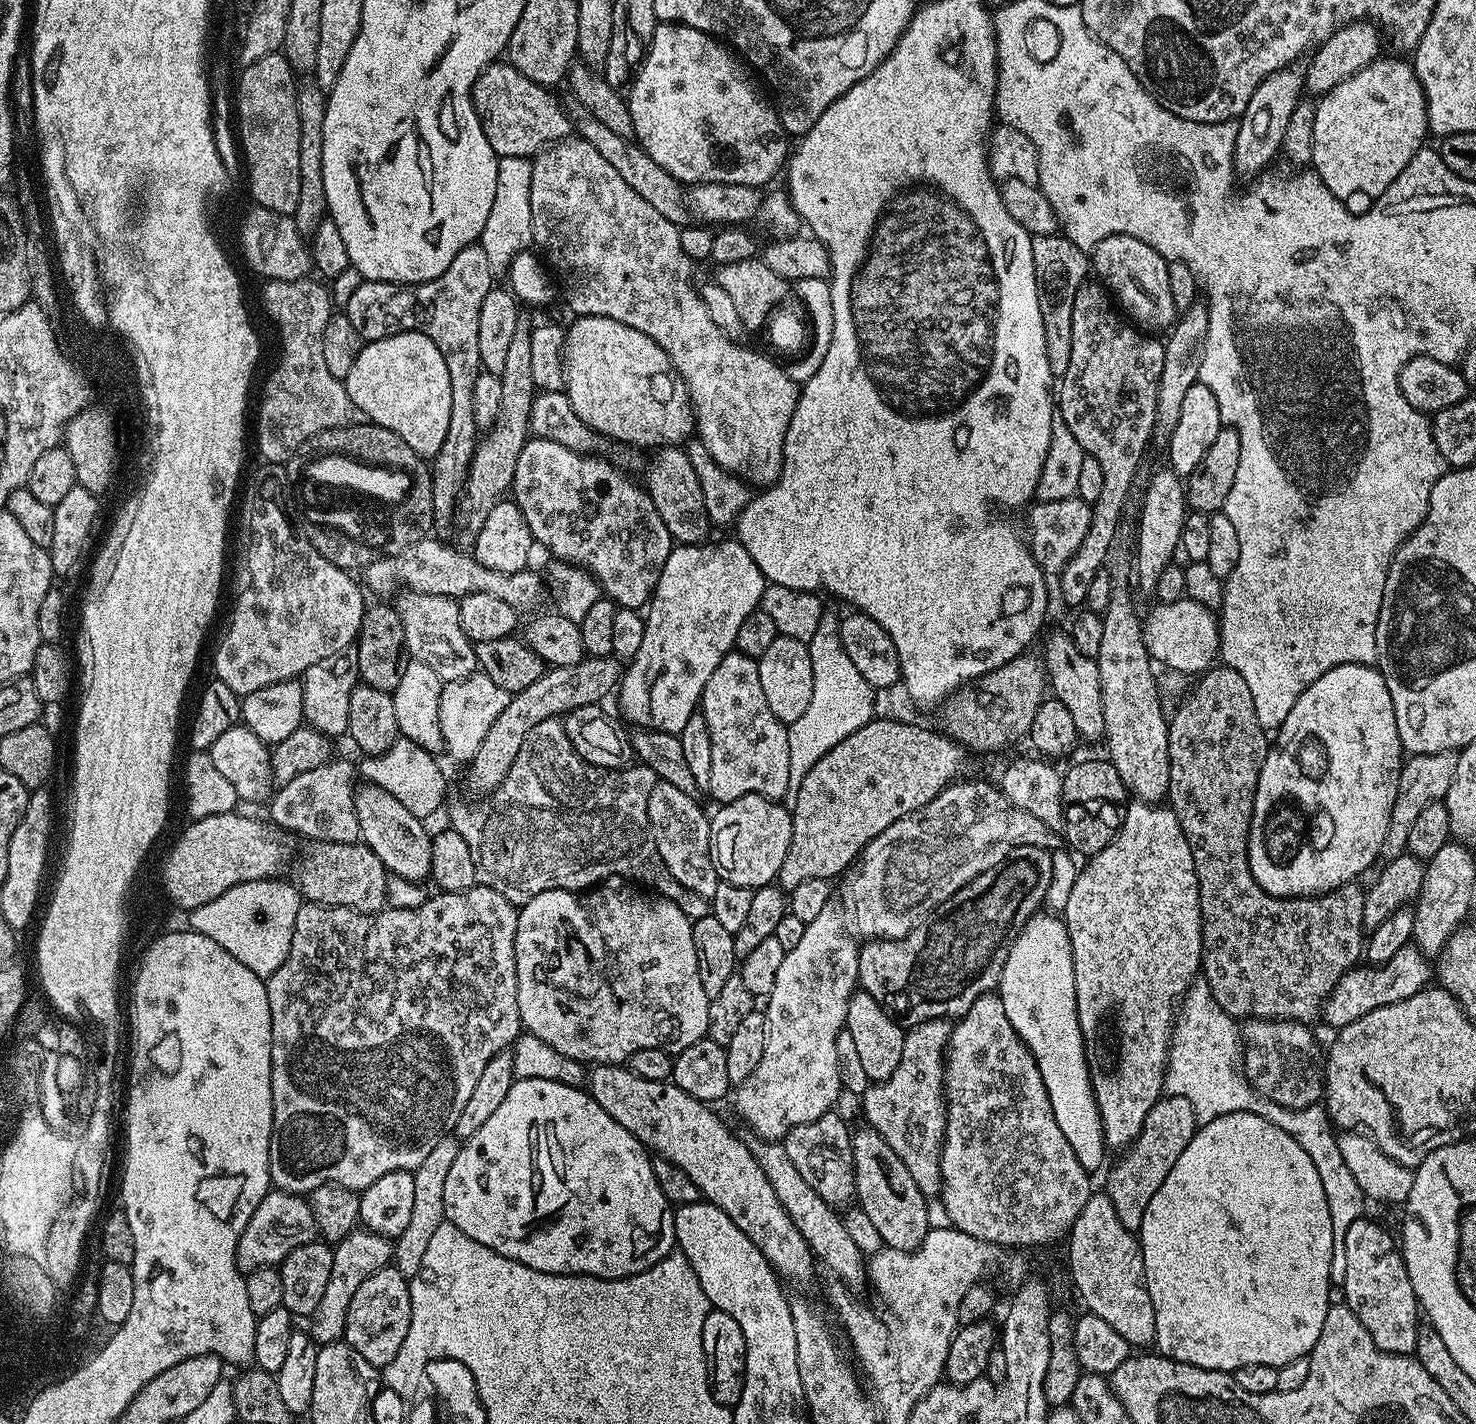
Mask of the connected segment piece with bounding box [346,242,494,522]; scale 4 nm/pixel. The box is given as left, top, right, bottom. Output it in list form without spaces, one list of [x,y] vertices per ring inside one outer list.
[[[474,243],[458,250],[458,258],[446,266],[438,278],[415,286],[397,286],[365,280],[354,290],[346,306],[346,315],[361,341],[377,340],[399,332],[421,332],[442,350],[446,358],[446,370],[450,370],[452,405],[450,406],[450,430],[446,430],[446,442],[431,461],[434,514],[437,521],[451,521],[457,507],[458,497],[464,491],[468,471],[475,456],[478,429],[474,418],[474,382],[482,371],[478,354],[478,313],[482,301],[494,286],[494,270],[486,259],[486,250]]]

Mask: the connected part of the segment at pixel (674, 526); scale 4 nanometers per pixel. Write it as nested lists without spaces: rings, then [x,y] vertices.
[[[661,446],[651,453],[646,489],[676,544],[702,544],[709,539],[710,521],[698,474],[694,474],[687,451],[680,446]]]

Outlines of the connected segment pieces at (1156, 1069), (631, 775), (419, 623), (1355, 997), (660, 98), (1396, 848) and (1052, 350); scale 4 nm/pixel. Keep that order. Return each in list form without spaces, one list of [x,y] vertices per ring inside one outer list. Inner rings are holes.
[[[1132,802],[1124,810],[1120,821],[1120,831],[1108,843],[1106,850],[1091,857],[1085,863],[1088,865],[1085,868],[1083,865],[1077,871],[1074,890],[1070,890],[1070,898],[1062,913],[1064,925],[1068,928],[1070,950],[1074,958],[1074,990],[1078,1002],[1078,1026],[1084,1035],[1084,1053],[1104,1131],[1104,1143],[1109,1149],[1117,1148],[1117,1150],[1123,1150],[1134,1143],[1142,1130],[1142,1122],[1146,1122],[1146,1114],[1150,1114],[1150,1110],[1164,1092],[1164,1067],[1168,1064],[1168,1044],[1172,1040],[1172,1026],[1176,1023],[1178,1005],[1183,1000],[1184,993],[1187,992],[1192,981],[1197,979],[1204,958],[1198,874],[1194,870],[1194,854],[1190,854],[1190,842],[1186,842],[1186,834],[1182,834],[1182,826],[1178,822],[1175,812],[1171,807],[1160,802],[1154,804]]]
[[[553,718],[538,722],[538,726],[534,726],[534,730],[530,730],[526,734],[526,738],[518,750],[518,758],[514,758],[514,766],[510,766],[510,770],[508,771],[509,776],[502,778],[500,787],[491,789],[489,796],[492,797],[485,804],[456,804],[452,808],[450,827],[458,834],[462,834],[466,846],[470,846],[470,854],[474,857],[476,883],[484,884],[488,888],[498,890],[498,894],[505,896],[511,904],[523,906],[526,902],[530,902],[530,898],[534,898],[546,890],[558,890],[559,888],[587,890],[599,885],[600,881],[605,880],[608,876],[623,876],[626,880],[639,882],[641,885],[647,886],[653,893],[662,895],[667,900],[673,900],[687,914],[689,920],[693,922],[698,918],[709,915],[709,901],[704,900],[698,894],[694,894],[694,890],[686,890],[686,886],[682,886],[682,882],[678,882],[678,878],[674,878],[674,874],[670,874],[670,870],[666,870],[666,862],[662,862],[662,854],[658,854],[658,846],[654,842],[654,834],[648,821],[650,790],[654,790],[654,786],[658,782],[656,771],[652,768],[647,768],[642,763],[637,763],[635,765],[636,768],[632,767],[625,766],[619,770],[613,770],[611,768],[599,768],[593,764],[588,764],[576,753],[574,746],[570,742],[570,738],[566,738],[563,719]],[[513,782],[516,783],[516,788],[520,792],[514,793],[513,796],[504,796],[504,791]]]
[[[407,590],[401,591],[397,598],[394,607],[402,620],[404,647],[411,659],[429,666],[443,683],[460,681],[477,671],[475,647],[462,630],[455,599]]]
[[[1409,942],[1390,958],[1390,962],[1375,966],[1357,966],[1351,968],[1334,986],[1334,990],[1324,999],[1322,1020],[1339,1030],[1350,1026],[1350,1022],[1358,1022],[1362,1014],[1370,1014],[1370,1010],[1378,1010],[1378,1006],[1390,1006],[1390,1002],[1402,1002],[1423,988],[1429,987],[1433,979],[1434,968],[1429,957],[1423,956],[1416,945]]]
[[[675,22],[657,23],[648,50],[627,89],[626,99],[636,143],[681,185],[722,182],[760,188],[779,172],[781,175],[790,155],[789,137],[775,107],[760,97],[743,67],[745,65],[719,39],[707,32]]]
[[[1439,752],[1438,754],[1422,754],[1421,756],[1409,755],[1400,770],[1398,782],[1398,798],[1394,798],[1394,810],[1390,810],[1390,830],[1386,830],[1384,845],[1380,856],[1385,861],[1393,860],[1405,855],[1410,826],[1426,810],[1426,806],[1443,801],[1450,790],[1450,782],[1454,782],[1454,774],[1458,770],[1458,755],[1456,752]]]
[[[1063,234],[1032,237],[1032,257],[1038,286],[1038,306],[1042,310],[1042,330],[1046,330],[1046,362],[1050,362],[1053,377],[1059,378],[1066,374],[1066,366],[1070,366],[1074,294],[1078,294],[1080,285],[1085,283],[1087,276],[1084,275],[1089,275],[1090,260]]]

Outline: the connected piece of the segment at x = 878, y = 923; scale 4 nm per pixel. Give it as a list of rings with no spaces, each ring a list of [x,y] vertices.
[[[984,780],[960,783],[949,784],[929,804],[886,826],[886,830],[882,830],[882,834],[878,834],[876,840],[871,840],[860,853],[851,873],[850,920],[863,939],[897,940],[905,937],[934,909],[942,906],[946,898],[958,894],[958,890],[974,882],[978,874],[998,866],[998,862],[1002,862],[1002,858],[1006,858],[1006,854],[1018,846],[1038,846],[1049,850],[1061,847],[1062,840],[1057,829],[1046,826],[1046,822],[1034,818],[1034,814],[1026,814],[1026,810],[1018,810],[1018,806],[1011,804],[995,783],[987,784]]]

